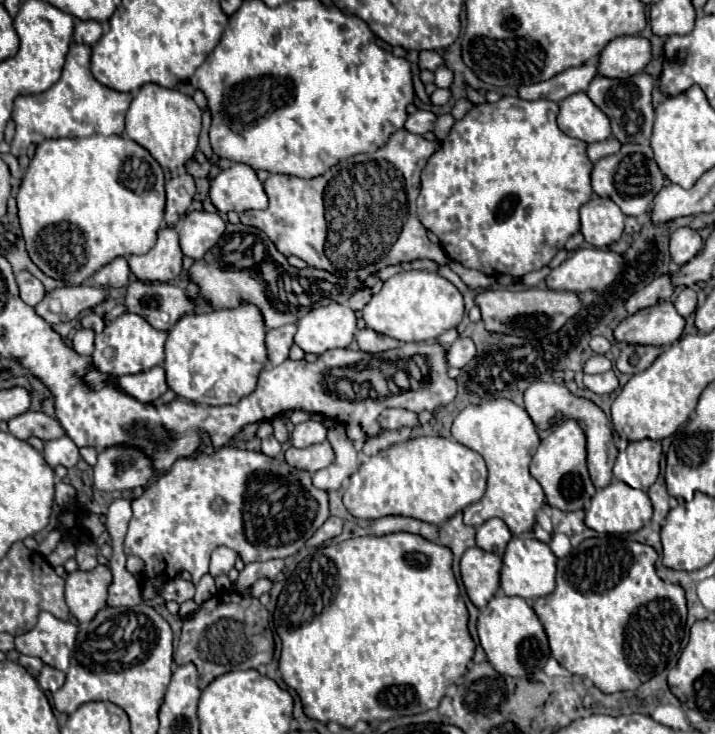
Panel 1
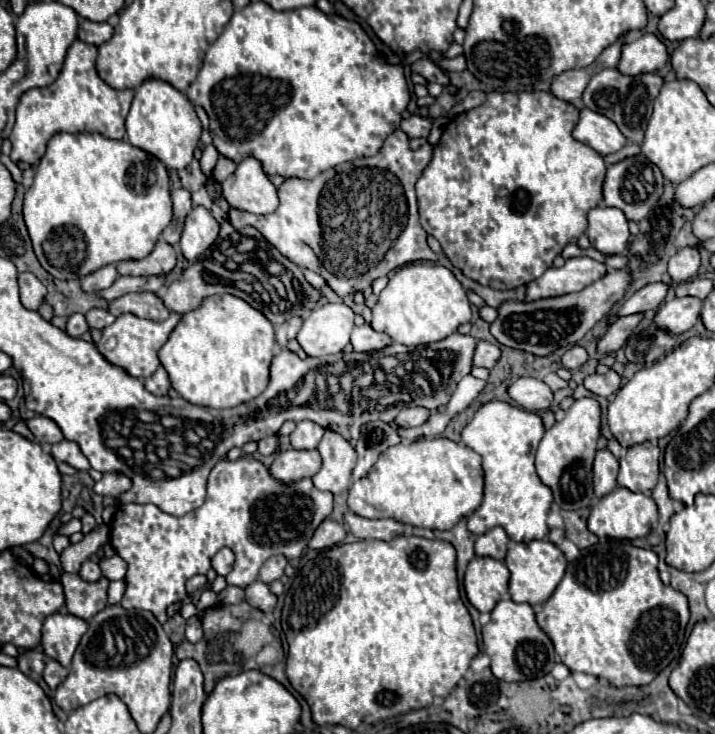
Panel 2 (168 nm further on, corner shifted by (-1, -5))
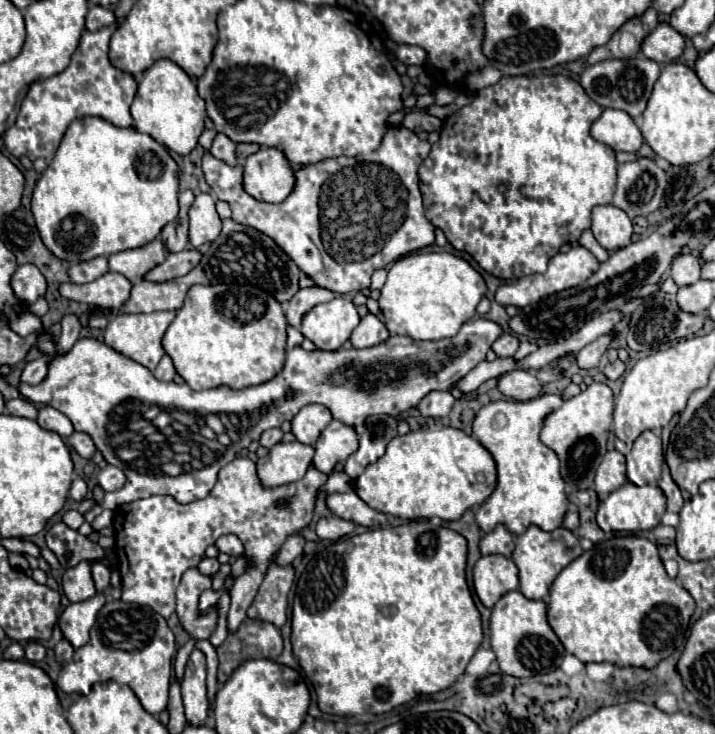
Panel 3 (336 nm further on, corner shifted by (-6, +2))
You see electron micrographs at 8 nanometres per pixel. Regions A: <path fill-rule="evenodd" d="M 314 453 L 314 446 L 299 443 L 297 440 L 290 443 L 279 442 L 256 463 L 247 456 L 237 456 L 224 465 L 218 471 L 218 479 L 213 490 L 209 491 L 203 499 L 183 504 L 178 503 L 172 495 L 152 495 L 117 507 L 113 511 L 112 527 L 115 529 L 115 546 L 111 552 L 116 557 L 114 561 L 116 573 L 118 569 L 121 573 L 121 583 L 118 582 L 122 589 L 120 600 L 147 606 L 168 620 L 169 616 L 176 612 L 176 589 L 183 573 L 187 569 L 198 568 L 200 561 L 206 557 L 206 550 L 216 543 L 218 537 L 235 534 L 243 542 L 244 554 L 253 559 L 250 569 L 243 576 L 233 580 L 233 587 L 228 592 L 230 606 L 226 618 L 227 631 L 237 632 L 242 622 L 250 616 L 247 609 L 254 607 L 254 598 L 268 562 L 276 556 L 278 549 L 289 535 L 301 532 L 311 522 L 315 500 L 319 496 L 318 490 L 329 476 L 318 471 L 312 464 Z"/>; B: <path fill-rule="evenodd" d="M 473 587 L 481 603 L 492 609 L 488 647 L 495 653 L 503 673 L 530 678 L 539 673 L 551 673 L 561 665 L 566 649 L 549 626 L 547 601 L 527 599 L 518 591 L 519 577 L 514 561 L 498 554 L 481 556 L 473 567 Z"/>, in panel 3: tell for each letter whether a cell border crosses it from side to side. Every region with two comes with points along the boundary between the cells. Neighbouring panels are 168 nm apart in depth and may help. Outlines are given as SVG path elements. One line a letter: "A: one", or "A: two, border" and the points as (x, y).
A: two, border (256, 463), (255, 475), (258, 481), (264, 487), (271, 488), (299, 480), (312, 464)
B: two, border (517, 590), (507, 592), (492, 608)

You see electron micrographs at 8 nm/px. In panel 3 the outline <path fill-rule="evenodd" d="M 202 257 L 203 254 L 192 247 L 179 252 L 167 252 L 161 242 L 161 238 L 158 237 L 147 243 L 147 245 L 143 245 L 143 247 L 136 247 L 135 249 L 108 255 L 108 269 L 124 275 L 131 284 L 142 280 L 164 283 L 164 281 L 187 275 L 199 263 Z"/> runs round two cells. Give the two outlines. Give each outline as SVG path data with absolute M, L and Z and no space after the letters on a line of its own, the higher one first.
M158 237L143 247L108 255L108 269L124 275L131 284L135 284L135 282L144 280L151 269L166 261L166 255L168 252L161 238Z
M192 247L179 252L168 252L166 261L151 269L144 280L164 283L164 281L183 277L193 270L202 257L203 254Z

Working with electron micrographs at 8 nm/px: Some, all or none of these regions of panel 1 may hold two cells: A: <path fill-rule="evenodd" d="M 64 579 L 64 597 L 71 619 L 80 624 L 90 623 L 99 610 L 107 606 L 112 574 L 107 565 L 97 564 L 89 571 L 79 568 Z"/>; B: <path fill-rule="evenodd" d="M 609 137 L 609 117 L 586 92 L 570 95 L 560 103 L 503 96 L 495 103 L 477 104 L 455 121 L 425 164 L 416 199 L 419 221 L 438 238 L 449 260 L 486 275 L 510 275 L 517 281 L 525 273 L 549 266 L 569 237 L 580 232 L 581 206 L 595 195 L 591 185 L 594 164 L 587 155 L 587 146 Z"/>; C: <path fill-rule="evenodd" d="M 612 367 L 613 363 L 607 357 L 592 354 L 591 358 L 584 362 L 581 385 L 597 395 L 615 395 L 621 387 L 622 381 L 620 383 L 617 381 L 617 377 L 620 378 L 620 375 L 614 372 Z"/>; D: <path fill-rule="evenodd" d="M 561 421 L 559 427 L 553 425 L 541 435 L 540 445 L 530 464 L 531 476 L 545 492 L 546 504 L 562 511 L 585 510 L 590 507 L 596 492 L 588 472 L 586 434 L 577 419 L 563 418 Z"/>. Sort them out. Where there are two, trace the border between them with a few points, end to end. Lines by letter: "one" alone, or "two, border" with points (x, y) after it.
A: one
B: two, border (560, 103), (556, 117), (557, 125), (566, 134), (580, 138), (587, 144)
C: two, border (611, 370), (597, 373), (583, 374)
D: one

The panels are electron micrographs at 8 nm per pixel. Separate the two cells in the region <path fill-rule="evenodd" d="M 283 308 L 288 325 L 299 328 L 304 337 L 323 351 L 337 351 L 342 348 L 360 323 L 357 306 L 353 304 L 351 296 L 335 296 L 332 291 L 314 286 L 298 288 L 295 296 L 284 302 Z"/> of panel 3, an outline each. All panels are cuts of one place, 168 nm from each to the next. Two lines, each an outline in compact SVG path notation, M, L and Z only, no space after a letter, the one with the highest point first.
M314 286L298 288L295 296L283 304L288 325L300 328L301 320L305 316L305 313L309 312L318 303L329 302L334 297L336 297L335 294L327 289Z
M336 296L329 302L318 303L305 313L299 329L318 350L337 351L359 325L359 317L351 296Z

